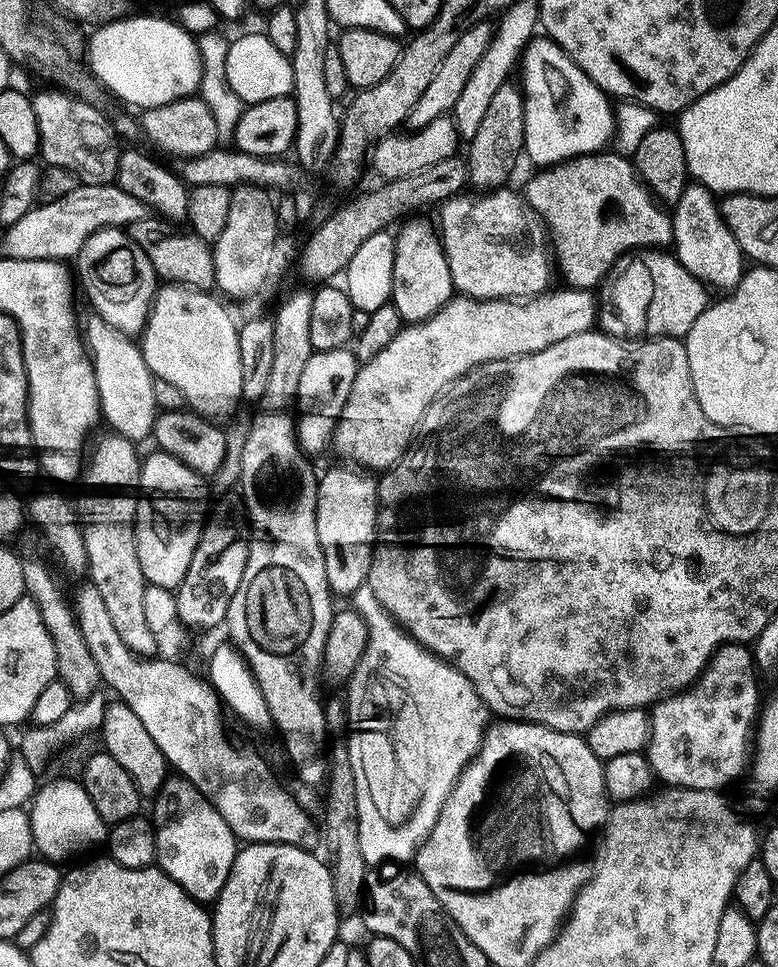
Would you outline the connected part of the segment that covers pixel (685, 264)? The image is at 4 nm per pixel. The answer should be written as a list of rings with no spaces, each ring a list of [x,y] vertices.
[[[689,186],[685,190],[684,197],[674,208],[672,235],[674,255],[680,261],[680,267],[700,281],[701,285],[712,290],[735,290],[740,285],[746,271],[746,257],[734,234],[724,225],[717,197],[710,189]]]

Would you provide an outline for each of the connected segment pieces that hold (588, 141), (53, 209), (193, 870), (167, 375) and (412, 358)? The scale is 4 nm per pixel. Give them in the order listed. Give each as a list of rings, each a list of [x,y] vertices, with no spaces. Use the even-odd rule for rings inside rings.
[[[537,38],[528,45],[527,50],[524,52],[524,59],[522,61],[522,72],[524,68],[524,80],[522,79],[522,91],[524,94],[524,101],[526,102],[526,138],[524,139],[524,150],[527,159],[532,159],[534,163],[541,164],[538,165],[541,169],[548,170],[553,166],[559,164],[567,164],[571,160],[577,160],[580,156],[594,156],[605,151],[604,148],[608,143],[613,143],[614,137],[618,132],[618,116],[614,111],[612,112],[613,101],[609,97],[605,96],[602,89],[595,84],[591,78],[589,78],[581,68],[575,64],[575,62],[570,59],[559,46],[555,44],[552,40],[547,38]]]
[[[99,184],[98,186],[83,185],[74,194],[66,194],[66,198],[61,200],[48,200],[32,209],[32,212],[26,214],[17,225],[7,229],[4,236],[3,255],[9,260],[58,260],[61,262],[75,261],[79,256],[82,246],[107,228],[131,229],[134,222],[142,222],[149,219],[150,210],[138,198],[133,198],[131,194],[126,194],[116,184]]]
[[[183,778],[165,784],[154,804],[158,833],[156,864],[160,871],[178,882],[190,899],[205,906],[215,905],[230,878],[230,870],[234,870],[238,851],[238,841],[226,818],[222,818],[215,803],[201,789]]]
[[[182,284],[161,287],[142,333],[142,351],[153,376],[178,386],[191,411],[220,422],[223,416],[231,417],[237,411],[235,408],[242,404],[244,395],[238,320],[236,324],[235,318],[216,298]]]
[[[592,290],[549,291],[547,294],[529,302],[511,302],[509,300],[470,300],[466,296],[457,295],[434,318],[422,324],[405,327],[368,364],[363,365],[357,381],[354,382],[353,393],[349,404],[335,428],[334,444],[340,447],[344,456],[350,456],[363,469],[392,468],[408,452],[420,423],[428,416],[432,403],[444,391],[455,389],[461,379],[481,368],[484,364],[509,360],[512,356],[529,356],[542,350],[550,350],[550,346],[558,346],[558,342],[566,342],[566,338],[578,338],[578,334],[593,331],[598,324],[598,296]]]

